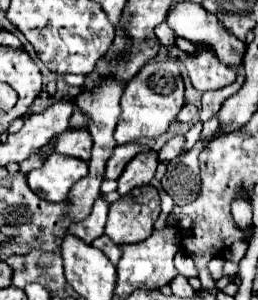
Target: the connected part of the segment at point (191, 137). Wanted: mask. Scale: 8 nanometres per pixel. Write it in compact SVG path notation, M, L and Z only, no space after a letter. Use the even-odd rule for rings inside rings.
M201 122L193 124L193 126L189 128L189 132L185 134L185 144L183 144L183 150L181 150L181 154L189 152L189 150L195 146L195 142L199 140L199 134L201 134Z

